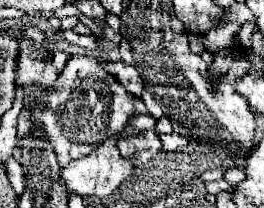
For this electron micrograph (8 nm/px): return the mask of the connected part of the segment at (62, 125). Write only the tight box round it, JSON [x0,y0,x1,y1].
[32,55,146,167]

